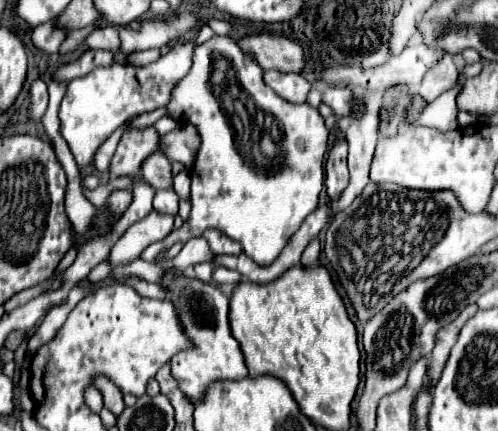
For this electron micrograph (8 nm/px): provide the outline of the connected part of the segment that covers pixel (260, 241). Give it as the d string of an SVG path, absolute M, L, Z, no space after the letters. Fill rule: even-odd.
M215 35L193 47L193 65L189 73L177 81L169 105L165 105L169 117L193 123L201 135L201 147L191 173L191 213L179 229L173 229L169 239L149 245L141 253L141 259L157 261L157 257L171 245L201 237L205 229L217 229L239 241L243 251L257 265L271 265L287 245L289 237L301 227L305 217L317 209L319 193L323 189L329 129L311 105L293 105L277 97L277 93L263 83L261 73L263 69L253 59L253 53L245 53L233 37Z

